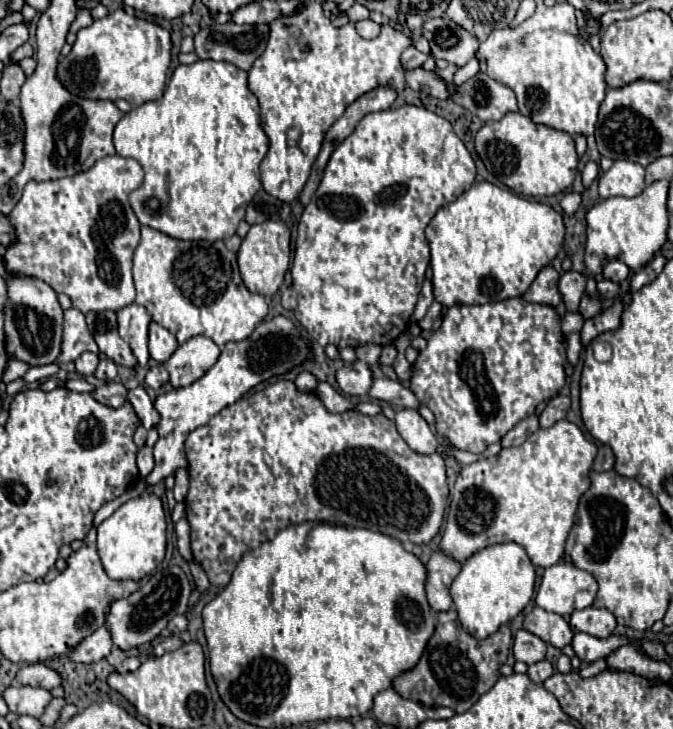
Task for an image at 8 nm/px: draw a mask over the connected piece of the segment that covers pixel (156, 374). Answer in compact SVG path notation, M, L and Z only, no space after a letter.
M153 364L147 372L147 378L145 378L147 386L151 386L153 390L159 390L161 386L165 386L169 382L169 372L163 364Z

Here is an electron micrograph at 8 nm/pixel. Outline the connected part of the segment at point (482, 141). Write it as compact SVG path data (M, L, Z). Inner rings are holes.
M509 112L497 122L487 122L475 136L475 150L485 168L499 182L525 196L553 196L565 192L577 174L573 138L567 132L535 124L519 112Z

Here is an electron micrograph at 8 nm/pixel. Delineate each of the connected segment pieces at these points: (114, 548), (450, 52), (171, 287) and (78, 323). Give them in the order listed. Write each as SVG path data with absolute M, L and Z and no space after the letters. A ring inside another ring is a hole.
M141 494L123 506L119 506L99 528L97 528L97 550L103 568L113 580L141 580L151 574L165 558L165 510L163 502L155 494Z
M447 16L427 20L423 24L423 36L429 40L431 54L435 58L443 58L457 66L465 66L479 48L475 36L471 36L465 28Z
M141 226L141 242L133 254L133 280L137 288L135 302L145 306L157 324L167 328L181 344L197 334L209 336L219 348L227 342L239 342L251 336L255 326L267 316L267 300L245 288L239 268L237 254L229 252L227 246L217 242L185 242L171 238L155 228Z
M69 308L63 314L63 348L59 362L73 362L87 350L97 352L97 344L87 328L85 314L77 308Z

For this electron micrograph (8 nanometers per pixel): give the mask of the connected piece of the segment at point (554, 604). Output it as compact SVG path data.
M565 562L545 570L535 604L547 612L569 616L575 610L591 606L595 594L597 580L589 572L573 566L571 562Z

